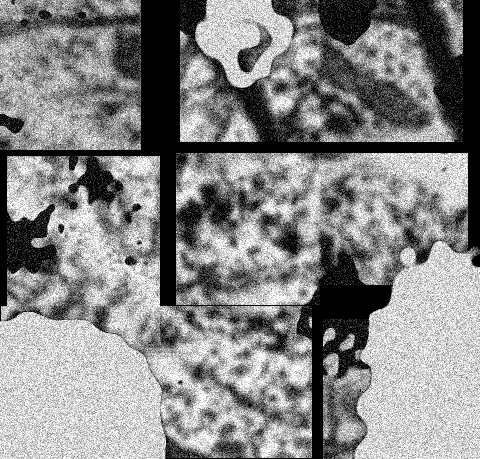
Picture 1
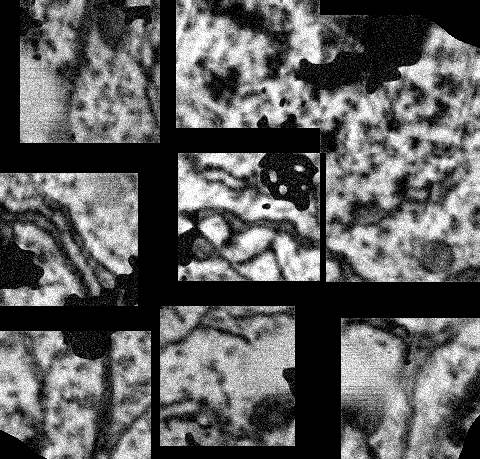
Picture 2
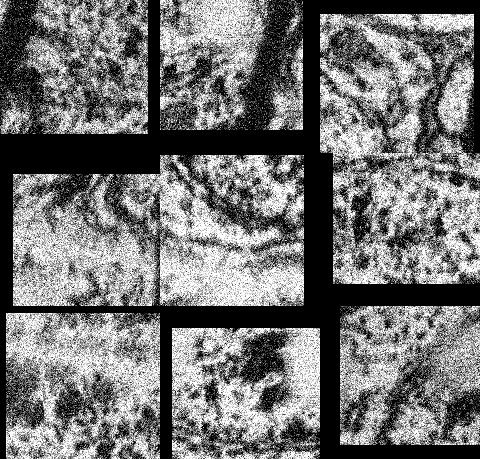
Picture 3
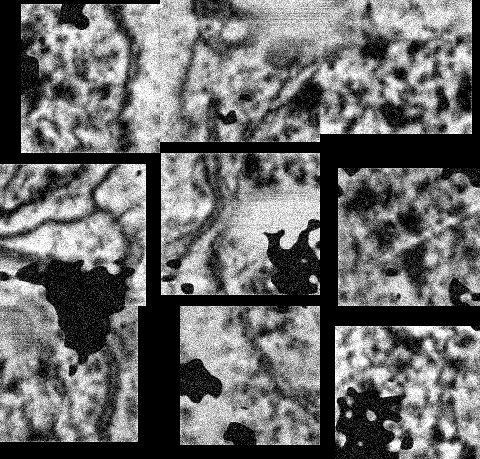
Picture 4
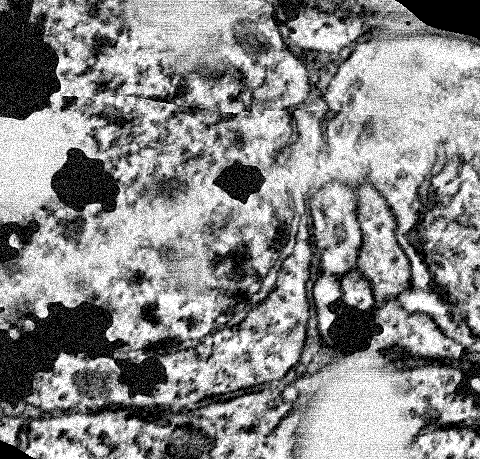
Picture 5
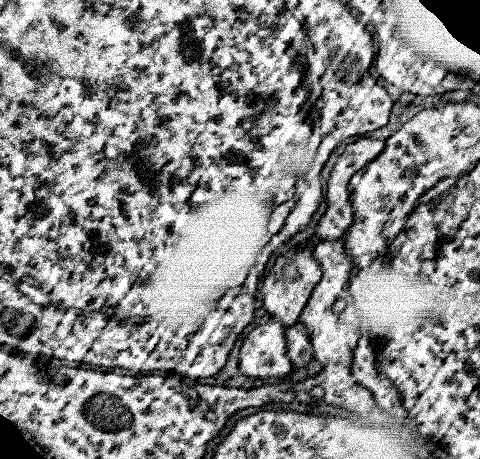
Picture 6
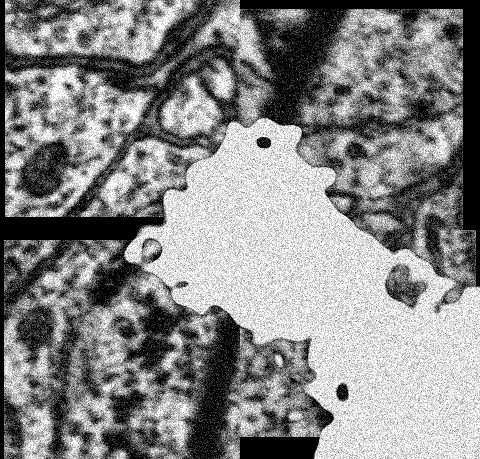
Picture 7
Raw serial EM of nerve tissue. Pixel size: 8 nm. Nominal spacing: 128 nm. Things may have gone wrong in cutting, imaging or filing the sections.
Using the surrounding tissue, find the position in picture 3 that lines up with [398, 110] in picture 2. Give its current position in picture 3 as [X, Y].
[383, 278]

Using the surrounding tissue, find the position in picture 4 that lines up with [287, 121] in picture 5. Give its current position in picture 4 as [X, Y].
[247, 131]

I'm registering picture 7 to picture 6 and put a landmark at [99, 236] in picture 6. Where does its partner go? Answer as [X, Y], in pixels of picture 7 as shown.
[172, 341]

